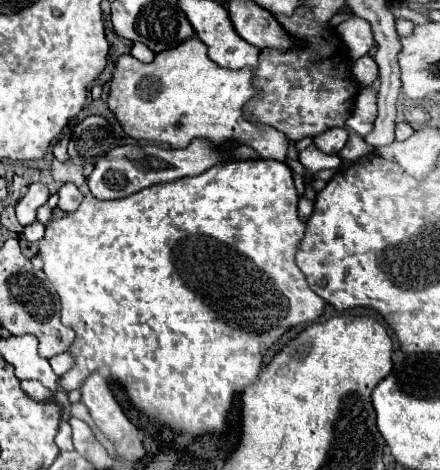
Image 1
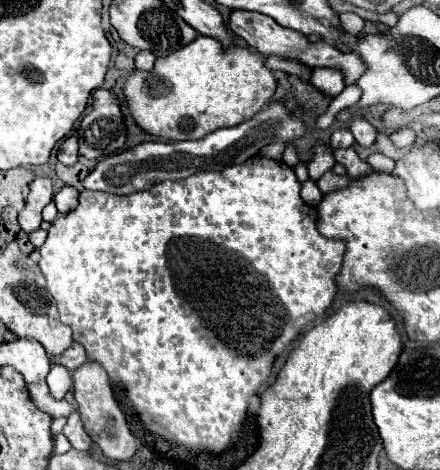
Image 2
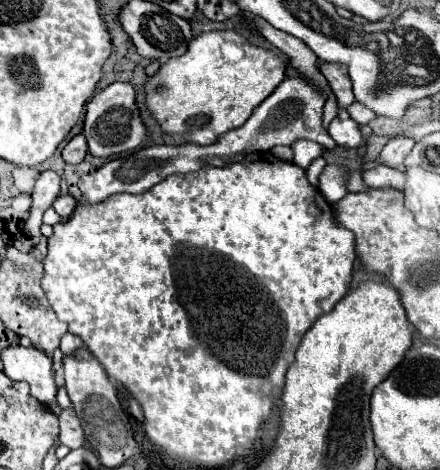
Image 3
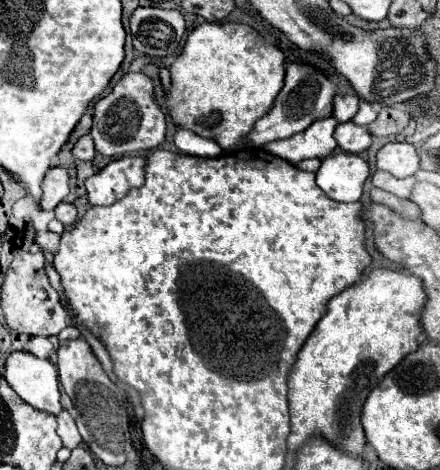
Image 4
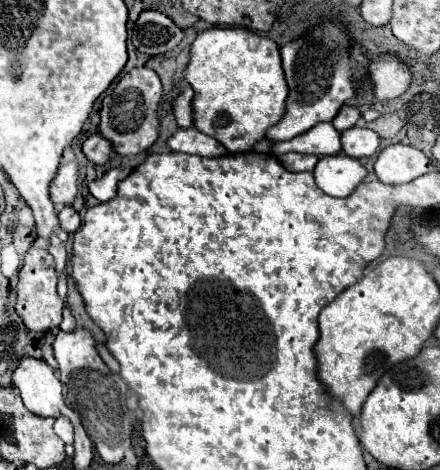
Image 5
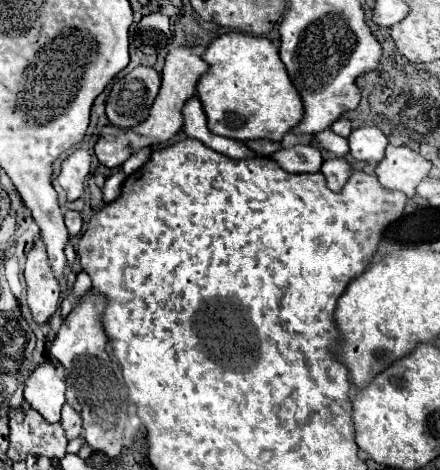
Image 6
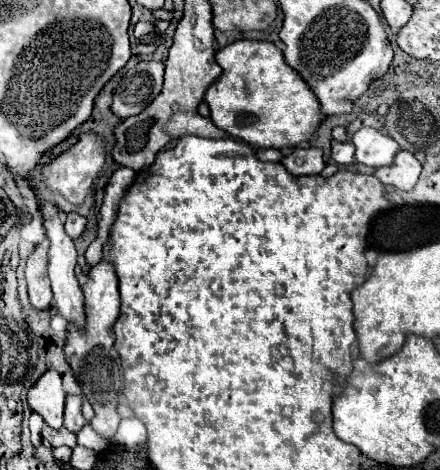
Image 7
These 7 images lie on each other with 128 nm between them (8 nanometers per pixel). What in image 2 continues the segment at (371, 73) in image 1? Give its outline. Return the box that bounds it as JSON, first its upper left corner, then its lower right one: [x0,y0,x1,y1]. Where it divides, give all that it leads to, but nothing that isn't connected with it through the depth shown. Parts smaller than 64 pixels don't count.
[228,10,366,84]

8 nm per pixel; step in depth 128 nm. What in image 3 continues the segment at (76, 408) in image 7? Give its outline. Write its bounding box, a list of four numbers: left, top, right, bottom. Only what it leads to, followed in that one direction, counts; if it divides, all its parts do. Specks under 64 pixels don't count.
[60,408,84,448]

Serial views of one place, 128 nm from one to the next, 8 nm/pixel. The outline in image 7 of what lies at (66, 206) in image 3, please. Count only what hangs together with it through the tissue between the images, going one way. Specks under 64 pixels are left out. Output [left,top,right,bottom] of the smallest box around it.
[64,212,86,238]

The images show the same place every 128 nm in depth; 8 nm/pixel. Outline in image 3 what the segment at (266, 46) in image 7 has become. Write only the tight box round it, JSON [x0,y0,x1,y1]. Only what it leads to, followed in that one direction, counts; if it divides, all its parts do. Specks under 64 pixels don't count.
[146,32,284,144]

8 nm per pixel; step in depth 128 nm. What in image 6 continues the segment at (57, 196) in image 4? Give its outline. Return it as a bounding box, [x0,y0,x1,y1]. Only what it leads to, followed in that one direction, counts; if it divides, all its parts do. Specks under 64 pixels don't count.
[58,148,90,202]

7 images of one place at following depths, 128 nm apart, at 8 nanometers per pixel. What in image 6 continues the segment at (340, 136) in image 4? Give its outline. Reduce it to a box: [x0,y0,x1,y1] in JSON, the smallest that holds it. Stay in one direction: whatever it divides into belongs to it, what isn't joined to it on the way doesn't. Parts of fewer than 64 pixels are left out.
[348,128,388,162]

